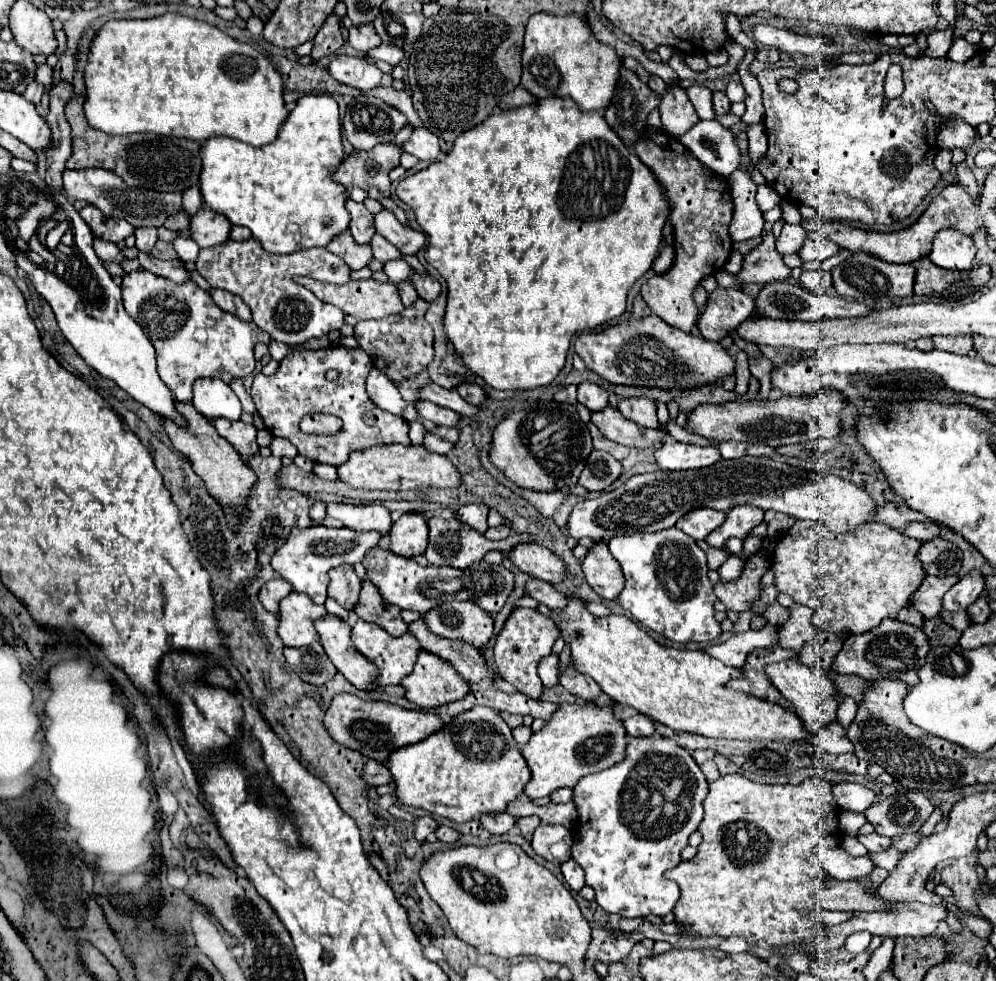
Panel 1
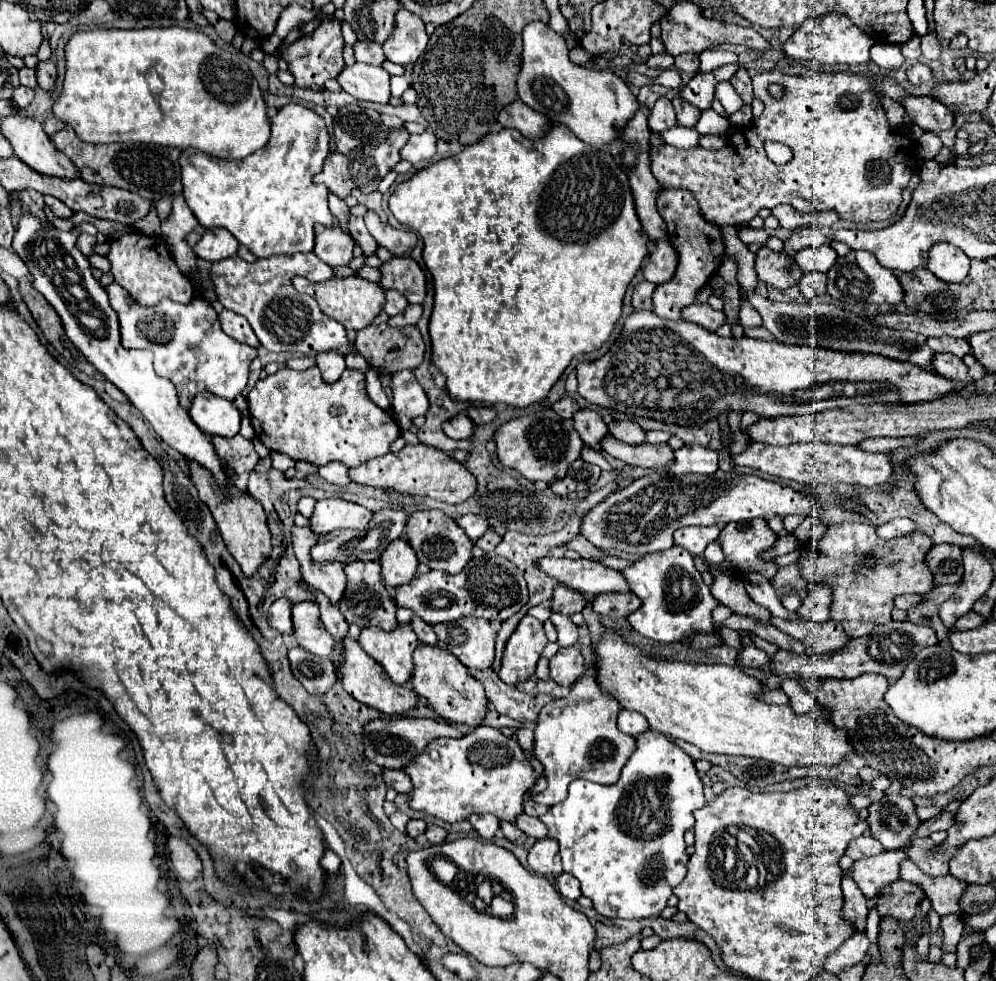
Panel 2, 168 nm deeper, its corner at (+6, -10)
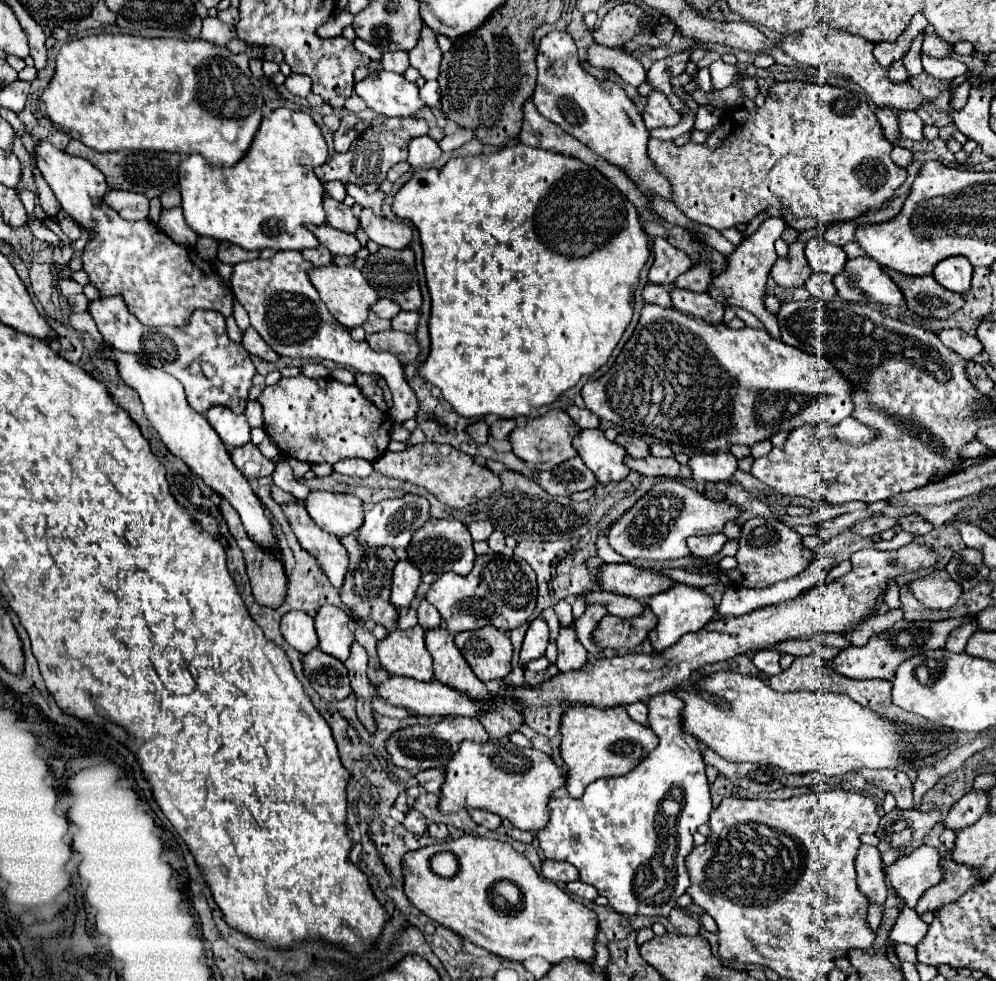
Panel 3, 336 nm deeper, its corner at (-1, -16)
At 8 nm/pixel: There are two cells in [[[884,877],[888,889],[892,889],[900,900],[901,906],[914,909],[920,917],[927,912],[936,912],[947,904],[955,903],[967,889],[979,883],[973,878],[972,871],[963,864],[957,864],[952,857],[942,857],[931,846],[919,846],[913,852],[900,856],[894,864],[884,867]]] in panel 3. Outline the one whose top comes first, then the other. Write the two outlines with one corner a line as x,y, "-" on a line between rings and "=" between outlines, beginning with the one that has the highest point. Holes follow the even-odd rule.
922,845
884,867
886,885
896,894
901,906
915,909
921,896
941,881
941,858
938,850
=
950,856
941,858
940,868
943,872
941,881
921,896
914,909
920,917
927,912
934,913
938,908
955,903
967,889
979,883
978,879
973,878
968,867
957,864

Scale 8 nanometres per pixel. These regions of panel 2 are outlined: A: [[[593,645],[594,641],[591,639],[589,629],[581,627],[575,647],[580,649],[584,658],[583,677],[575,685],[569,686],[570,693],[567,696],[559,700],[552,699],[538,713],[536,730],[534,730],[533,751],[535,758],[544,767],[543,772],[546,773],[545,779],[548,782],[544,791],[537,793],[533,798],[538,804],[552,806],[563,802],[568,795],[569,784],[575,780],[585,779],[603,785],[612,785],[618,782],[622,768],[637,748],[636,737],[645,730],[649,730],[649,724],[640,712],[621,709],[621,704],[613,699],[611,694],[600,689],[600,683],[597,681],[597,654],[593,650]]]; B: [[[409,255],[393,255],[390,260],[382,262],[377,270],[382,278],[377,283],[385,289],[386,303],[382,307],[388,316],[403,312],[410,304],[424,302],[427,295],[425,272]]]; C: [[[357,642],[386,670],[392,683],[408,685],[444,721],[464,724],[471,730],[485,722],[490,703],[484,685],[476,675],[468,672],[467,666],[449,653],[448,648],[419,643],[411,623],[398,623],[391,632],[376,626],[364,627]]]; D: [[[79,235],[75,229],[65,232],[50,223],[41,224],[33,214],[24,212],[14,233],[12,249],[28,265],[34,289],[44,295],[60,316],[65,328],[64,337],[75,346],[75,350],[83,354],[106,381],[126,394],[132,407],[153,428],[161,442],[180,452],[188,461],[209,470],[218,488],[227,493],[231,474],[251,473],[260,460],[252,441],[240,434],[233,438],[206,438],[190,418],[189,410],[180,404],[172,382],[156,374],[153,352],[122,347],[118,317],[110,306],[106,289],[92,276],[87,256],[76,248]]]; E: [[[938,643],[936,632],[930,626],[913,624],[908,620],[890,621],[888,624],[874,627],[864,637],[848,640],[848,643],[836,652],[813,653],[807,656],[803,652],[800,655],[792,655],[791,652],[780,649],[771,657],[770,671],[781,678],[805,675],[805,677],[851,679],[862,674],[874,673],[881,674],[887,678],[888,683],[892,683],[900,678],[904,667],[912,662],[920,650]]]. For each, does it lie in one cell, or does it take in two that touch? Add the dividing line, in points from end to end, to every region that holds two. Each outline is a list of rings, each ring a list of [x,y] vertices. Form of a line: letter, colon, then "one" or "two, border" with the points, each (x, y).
A: two, border (620, 708), (616, 719), (617, 726), (623, 732), (635, 737)
B: two, border (385, 290), (397, 289), (409, 302)
C: two, border (419, 643), (412, 652), (414, 667), (408, 679), (408, 684)
D: two, border (211, 437), (210, 441), (215, 453), (230, 474)
E: one

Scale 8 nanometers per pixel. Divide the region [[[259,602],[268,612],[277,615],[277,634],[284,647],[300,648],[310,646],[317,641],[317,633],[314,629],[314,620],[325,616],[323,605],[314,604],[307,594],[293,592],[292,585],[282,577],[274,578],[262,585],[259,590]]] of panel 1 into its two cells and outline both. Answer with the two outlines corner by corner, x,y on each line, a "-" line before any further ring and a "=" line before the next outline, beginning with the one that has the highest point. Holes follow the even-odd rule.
277,577
262,585
259,590
259,602
268,612
278,615
280,600
290,592
293,592
292,585
282,577
=
290,592
279,602
277,634
284,647
300,648
310,646
317,641
317,633
314,629
314,620
325,616
326,610
323,605
314,604
307,594

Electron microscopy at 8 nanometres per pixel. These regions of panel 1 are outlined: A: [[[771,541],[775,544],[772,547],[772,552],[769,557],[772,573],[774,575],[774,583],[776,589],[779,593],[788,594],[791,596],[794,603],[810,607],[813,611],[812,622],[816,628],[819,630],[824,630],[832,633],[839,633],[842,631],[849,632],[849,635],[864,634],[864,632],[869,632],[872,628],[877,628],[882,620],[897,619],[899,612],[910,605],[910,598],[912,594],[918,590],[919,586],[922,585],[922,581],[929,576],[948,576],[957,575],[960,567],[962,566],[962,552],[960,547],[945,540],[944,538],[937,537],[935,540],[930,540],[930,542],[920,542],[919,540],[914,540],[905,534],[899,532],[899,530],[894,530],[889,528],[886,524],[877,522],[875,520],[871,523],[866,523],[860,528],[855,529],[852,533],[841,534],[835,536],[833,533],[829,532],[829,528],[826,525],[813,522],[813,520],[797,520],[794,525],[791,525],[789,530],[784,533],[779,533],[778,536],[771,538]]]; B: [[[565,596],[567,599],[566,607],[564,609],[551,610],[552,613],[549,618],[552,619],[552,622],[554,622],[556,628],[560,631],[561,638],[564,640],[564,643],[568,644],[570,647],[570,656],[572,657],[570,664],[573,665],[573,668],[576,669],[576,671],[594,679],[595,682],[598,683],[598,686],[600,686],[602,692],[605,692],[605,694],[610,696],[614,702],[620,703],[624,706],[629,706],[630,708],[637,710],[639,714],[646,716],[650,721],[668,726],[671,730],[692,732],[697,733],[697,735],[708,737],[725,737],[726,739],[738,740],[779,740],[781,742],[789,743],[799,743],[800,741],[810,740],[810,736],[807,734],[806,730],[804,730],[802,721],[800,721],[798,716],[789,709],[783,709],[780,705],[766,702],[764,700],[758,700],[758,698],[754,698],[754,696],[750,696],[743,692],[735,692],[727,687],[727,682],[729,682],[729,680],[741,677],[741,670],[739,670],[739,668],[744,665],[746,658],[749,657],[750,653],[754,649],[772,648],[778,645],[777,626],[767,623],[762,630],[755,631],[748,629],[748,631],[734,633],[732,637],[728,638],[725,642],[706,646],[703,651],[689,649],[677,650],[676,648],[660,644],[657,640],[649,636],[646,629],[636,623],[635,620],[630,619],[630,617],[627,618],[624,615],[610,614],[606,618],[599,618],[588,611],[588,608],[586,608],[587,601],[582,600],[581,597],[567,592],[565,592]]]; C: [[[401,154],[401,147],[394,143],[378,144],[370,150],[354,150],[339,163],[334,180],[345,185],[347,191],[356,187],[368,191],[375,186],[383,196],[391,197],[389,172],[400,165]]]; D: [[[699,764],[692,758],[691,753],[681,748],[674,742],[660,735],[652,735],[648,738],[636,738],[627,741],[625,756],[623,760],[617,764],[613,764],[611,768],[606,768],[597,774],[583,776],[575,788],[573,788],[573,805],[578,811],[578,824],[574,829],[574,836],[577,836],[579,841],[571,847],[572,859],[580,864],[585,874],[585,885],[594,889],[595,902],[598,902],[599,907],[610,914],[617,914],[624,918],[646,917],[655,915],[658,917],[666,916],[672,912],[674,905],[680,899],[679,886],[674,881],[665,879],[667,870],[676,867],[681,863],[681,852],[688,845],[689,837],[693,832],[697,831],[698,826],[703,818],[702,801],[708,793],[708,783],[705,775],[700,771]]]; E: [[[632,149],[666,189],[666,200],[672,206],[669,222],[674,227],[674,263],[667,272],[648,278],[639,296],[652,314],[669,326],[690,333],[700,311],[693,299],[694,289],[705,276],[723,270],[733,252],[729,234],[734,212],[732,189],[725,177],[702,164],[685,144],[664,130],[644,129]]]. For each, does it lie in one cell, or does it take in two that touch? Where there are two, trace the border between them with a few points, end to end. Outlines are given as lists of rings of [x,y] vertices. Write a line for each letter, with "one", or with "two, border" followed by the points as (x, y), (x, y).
A: two, border (922, 542), (916, 552), (916, 559), (926, 574)
B: two, border (703, 651), (728, 666), (738, 668)
C: one
D: one
E: one

